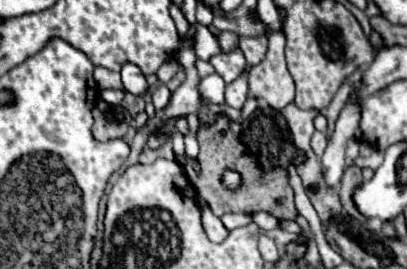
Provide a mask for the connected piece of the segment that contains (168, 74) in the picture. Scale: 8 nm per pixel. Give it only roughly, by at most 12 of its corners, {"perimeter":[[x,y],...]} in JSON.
{"perimeter":[[169,58],[157,72],[161,82],[169,82],[179,66],[175,58]]}

